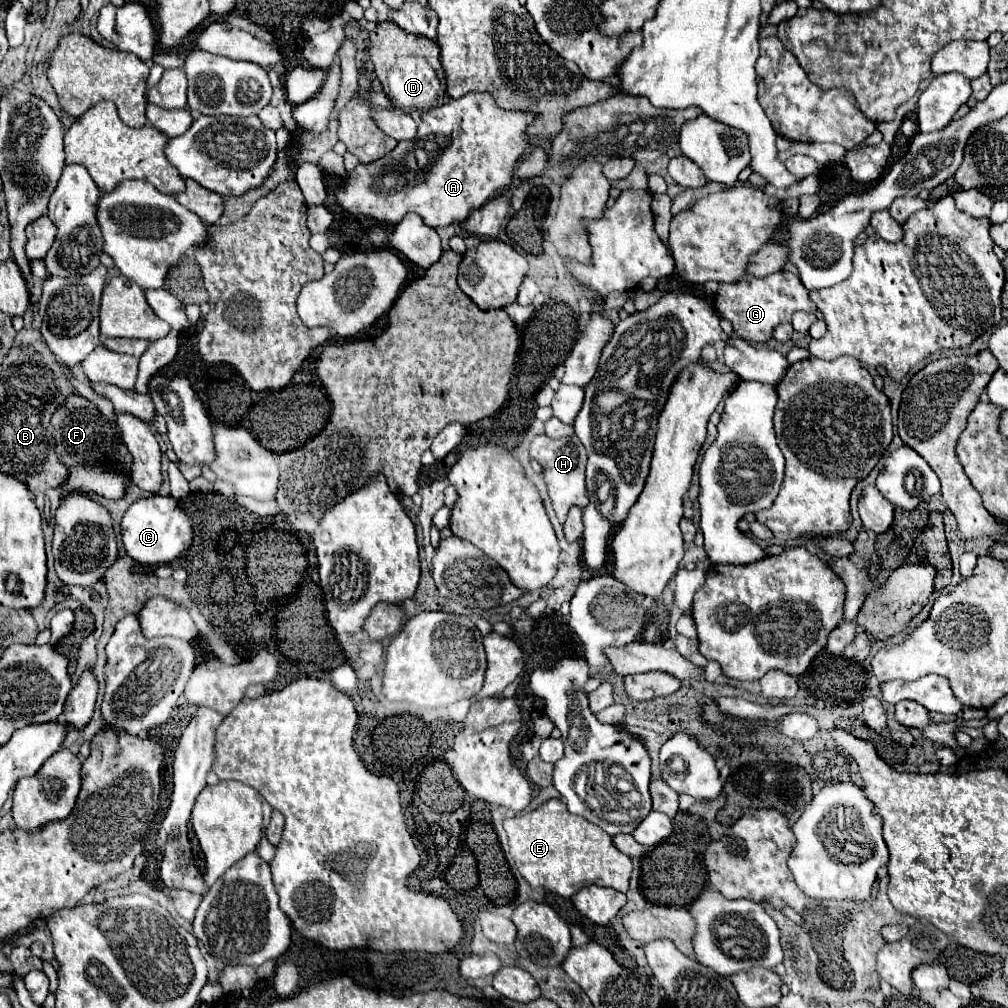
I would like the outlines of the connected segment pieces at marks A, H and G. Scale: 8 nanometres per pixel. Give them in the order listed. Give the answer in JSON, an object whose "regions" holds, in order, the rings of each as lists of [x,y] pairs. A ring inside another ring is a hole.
{"regions":[[[[470,92],[460,100],[448,100],[440,108],[422,112],[420,118],[422,122],[418,126],[416,140],[398,142],[392,152],[384,154],[384,158],[370,164],[358,164],[346,176],[344,184],[336,190],[336,200],[348,214],[366,216],[390,226],[400,224],[408,212],[416,212],[430,228],[460,224],[472,210],[484,206],[488,198],[500,194],[512,184],[512,176],[522,154],[530,150],[526,128],[528,122],[532,122],[532,114],[502,110],[486,92]],[[408,152],[420,154],[420,158],[408,160]]],[[[536,436],[534,442],[530,444],[530,456],[540,462],[542,466],[542,476],[548,488],[548,496],[552,500],[554,512],[560,520],[560,524],[566,522],[566,514],[572,506],[586,508],[588,506],[588,496],[586,496],[586,482],[584,482],[584,470],[586,470],[586,450],[582,442],[576,436],[552,440],[548,436]]],[[[780,270],[766,278],[744,276],[740,282],[722,282],[716,294],[716,312],[734,324],[736,336],[748,342],[766,342],[772,338],[772,330],[780,322],[790,322],[796,310],[802,312],[816,312],[808,290],[800,282],[800,278],[792,272]]]]}

